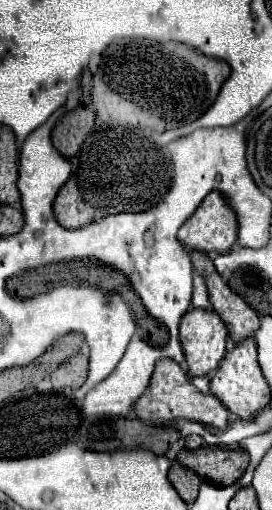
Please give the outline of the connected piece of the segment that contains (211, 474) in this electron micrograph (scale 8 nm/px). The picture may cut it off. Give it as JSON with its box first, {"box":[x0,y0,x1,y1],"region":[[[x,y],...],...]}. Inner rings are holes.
{"box":[179,446,247,486],"region":[[[201,446],[197,450],[179,452],[179,462],[191,470],[195,470],[201,478],[207,478],[213,484],[229,486],[243,476],[247,468],[247,452],[245,450],[223,450],[219,446]]]}

